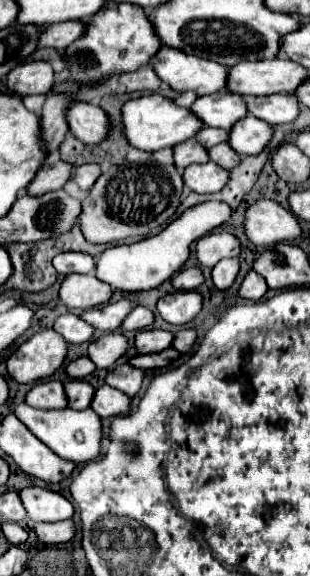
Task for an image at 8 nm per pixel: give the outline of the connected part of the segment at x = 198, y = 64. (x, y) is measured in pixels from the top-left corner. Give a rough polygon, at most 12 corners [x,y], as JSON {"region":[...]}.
{"region":[[167,45],[151,63],[179,93],[225,89],[227,67]]}

